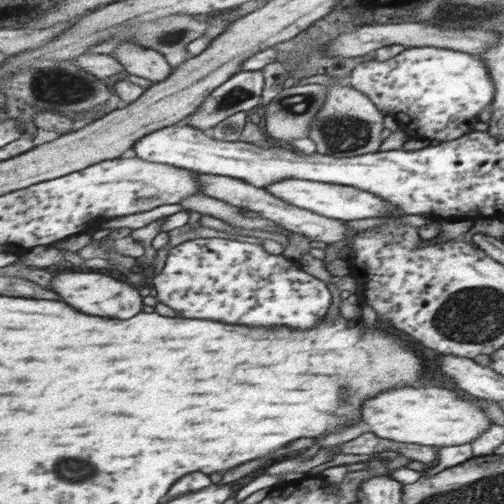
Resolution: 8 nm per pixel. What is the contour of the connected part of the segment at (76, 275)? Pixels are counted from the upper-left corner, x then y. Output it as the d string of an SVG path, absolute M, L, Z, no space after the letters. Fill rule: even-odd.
M66 272L56 276L54 280L54 290L66 300L70 302L74 308L78 310L86 310L86 314L94 314L94 316L106 316L106 318L134 318L140 312L144 312L144 296L140 294L140 290L136 290L134 286L120 282L112 276L106 274L88 274L88 272Z

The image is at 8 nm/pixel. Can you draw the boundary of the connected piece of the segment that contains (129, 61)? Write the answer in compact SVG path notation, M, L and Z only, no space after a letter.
M136 41L124 42L114 56L125 64L127 74L147 78L154 83L168 79L174 72L172 63L162 52L144 48Z

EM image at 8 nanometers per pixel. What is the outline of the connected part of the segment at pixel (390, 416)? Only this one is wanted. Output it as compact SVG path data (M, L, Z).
M404 386L398 390L386 390L386 394L370 398L370 406L362 410L362 422L366 422L370 432L374 432L378 438L410 442L435 449L471 444L488 426L494 426L487 418L484 408L459 398L458 394L450 390L436 386Z

